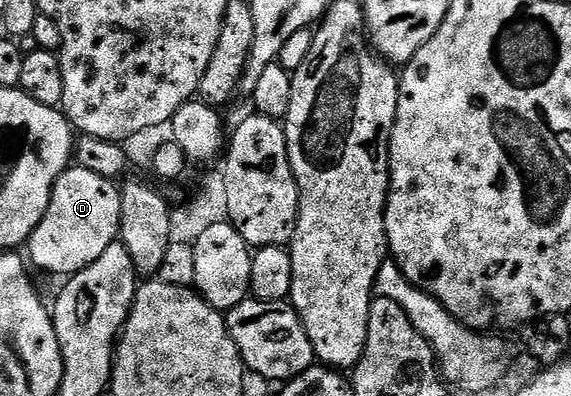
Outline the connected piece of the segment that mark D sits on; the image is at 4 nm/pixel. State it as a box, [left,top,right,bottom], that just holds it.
[25,166,121,278]

